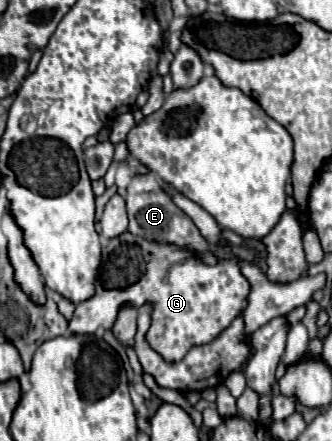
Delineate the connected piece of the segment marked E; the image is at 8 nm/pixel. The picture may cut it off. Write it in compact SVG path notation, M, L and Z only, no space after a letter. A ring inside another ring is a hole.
M157 174L133 176L131 184L127 186L127 212L129 212L129 232L139 234L143 238L151 238L153 242L175 242L179 246L187 246L197 250L203 256L203 262L217 262L215 254L211 252L207 240L199 234L193 220L179 210L171 196L161 190L161 178Z

